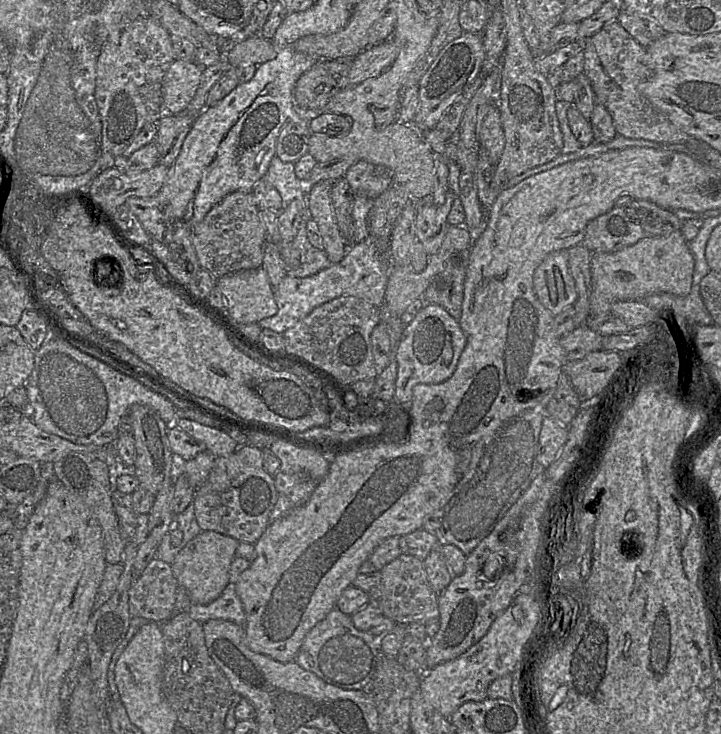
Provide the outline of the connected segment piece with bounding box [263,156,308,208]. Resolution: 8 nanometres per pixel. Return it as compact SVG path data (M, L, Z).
M274 156L263 180L278 190L282 198L283 208L295 199L305 199L305 194L307 201L307 181L297 178L293 162L282 162Z

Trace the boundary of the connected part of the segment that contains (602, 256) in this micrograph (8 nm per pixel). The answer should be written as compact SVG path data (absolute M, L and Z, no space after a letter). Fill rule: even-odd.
M682 231L640 239L616 252L596 252L591 257L590 318L610 313L617 301L642 300L654 293L685 296L691 290L694 257Z

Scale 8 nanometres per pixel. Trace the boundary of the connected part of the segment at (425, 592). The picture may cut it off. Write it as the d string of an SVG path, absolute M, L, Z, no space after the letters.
M401 553L385 565L380 573L378 584L369 591L369 602L381 615L396 624L425 623L439 617L438 594L431 588L423 560Z

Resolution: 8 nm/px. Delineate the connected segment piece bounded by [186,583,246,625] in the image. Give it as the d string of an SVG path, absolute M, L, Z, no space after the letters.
M229 583L213 602L191 603L186 611L193 619L202 623L210 619L222 619L244 625L246 620L242 601L235 590L235 583Z

